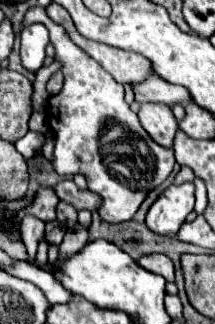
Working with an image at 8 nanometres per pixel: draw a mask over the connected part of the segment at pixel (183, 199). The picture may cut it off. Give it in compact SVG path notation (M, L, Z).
M193 182L171 184L151 204L145 224L157 234L175 236L175 232L185 222L193 206L195 206L195 184Z

